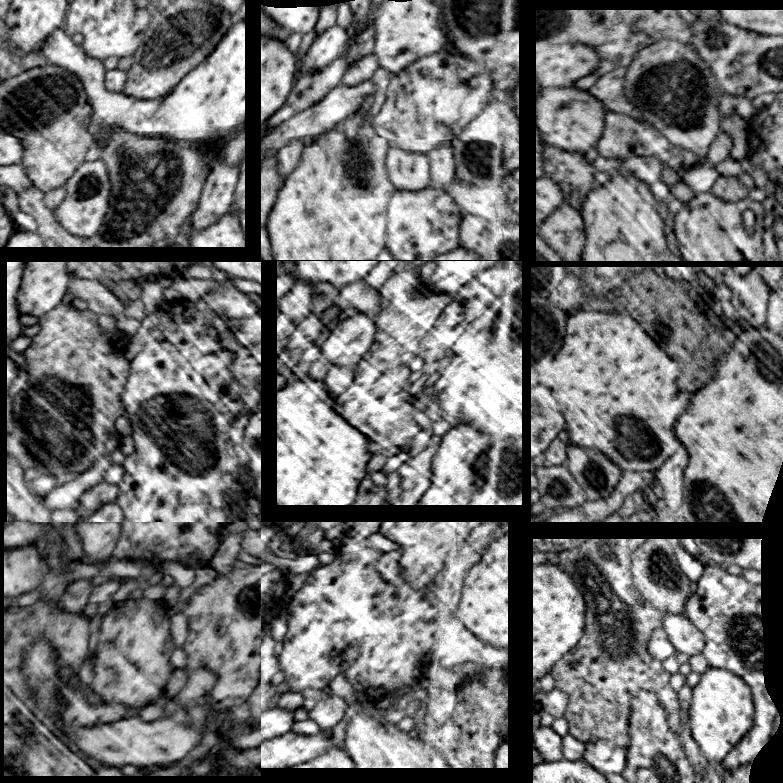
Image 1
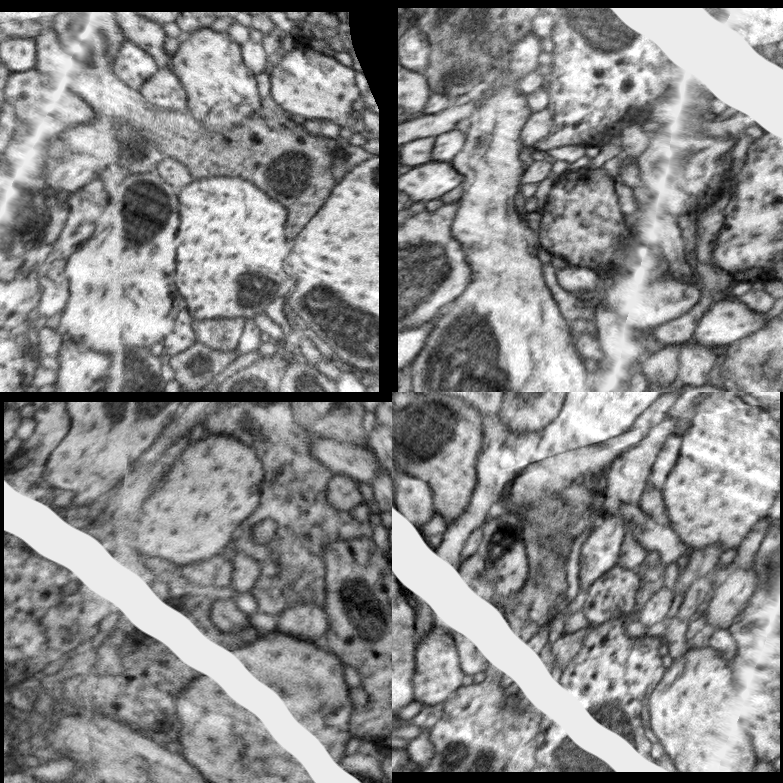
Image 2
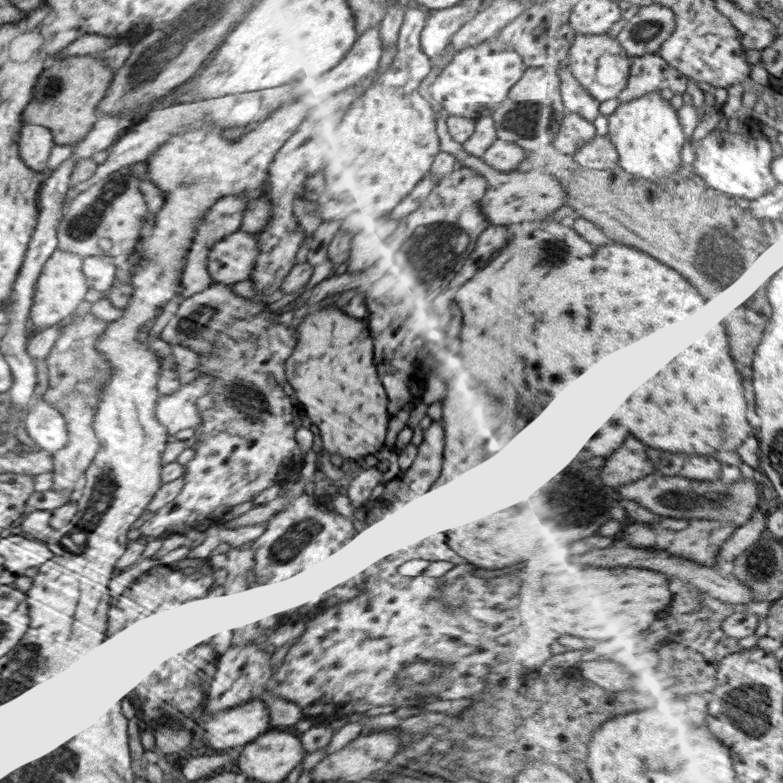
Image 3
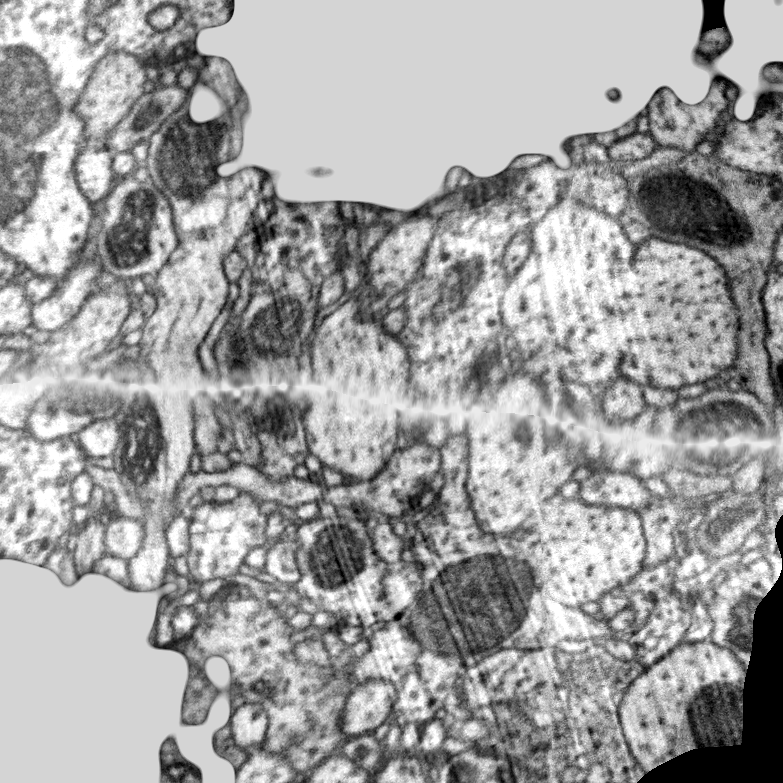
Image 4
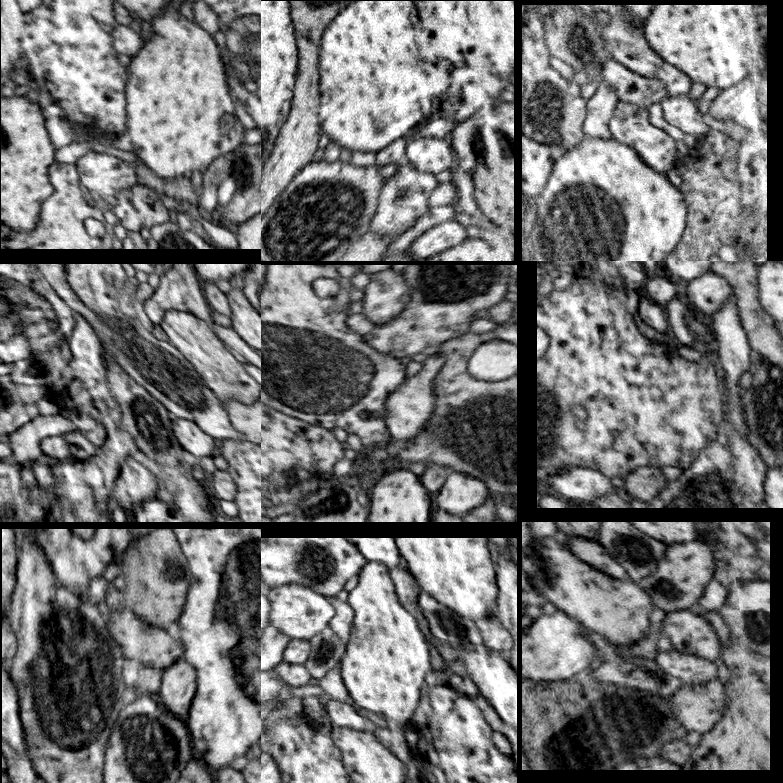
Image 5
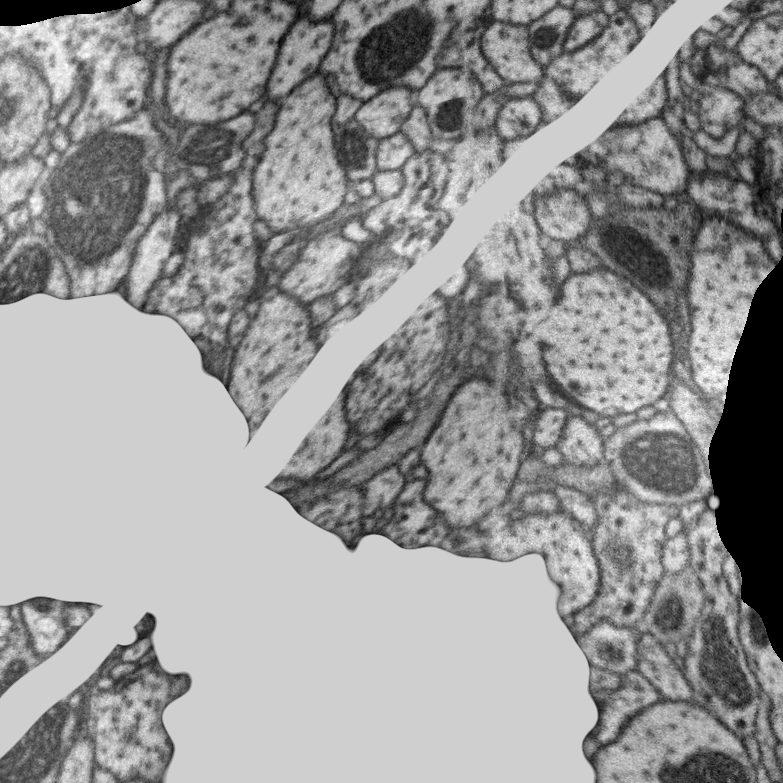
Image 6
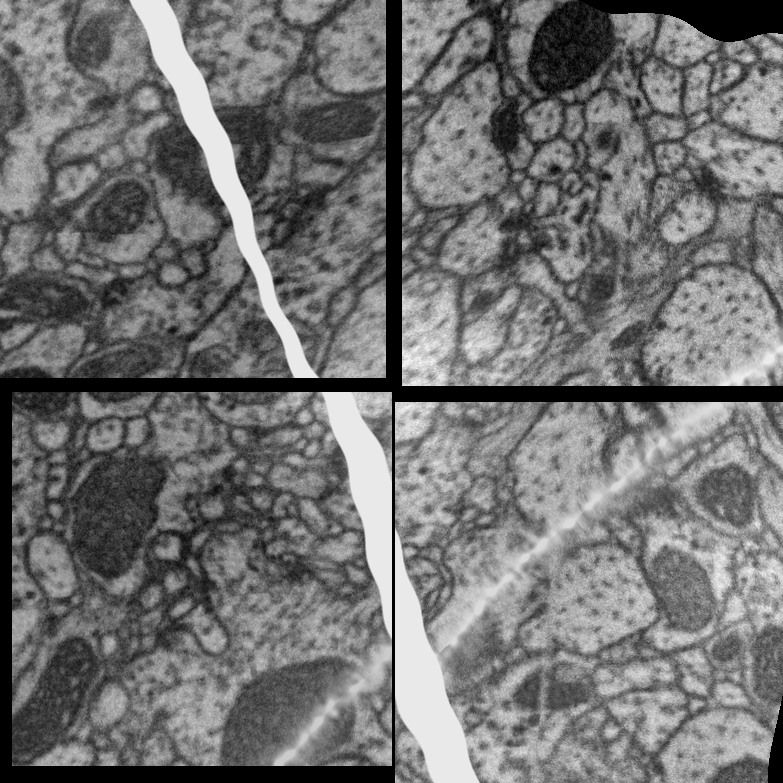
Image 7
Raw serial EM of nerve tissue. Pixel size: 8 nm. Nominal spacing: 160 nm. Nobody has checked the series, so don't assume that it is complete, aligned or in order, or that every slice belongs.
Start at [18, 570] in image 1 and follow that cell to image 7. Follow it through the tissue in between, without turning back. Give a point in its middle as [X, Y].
[47, 560]

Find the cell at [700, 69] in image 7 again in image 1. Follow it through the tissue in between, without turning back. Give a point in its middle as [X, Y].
[676, 92]

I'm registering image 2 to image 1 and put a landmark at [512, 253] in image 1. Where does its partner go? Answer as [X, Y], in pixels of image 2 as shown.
[127, 138]

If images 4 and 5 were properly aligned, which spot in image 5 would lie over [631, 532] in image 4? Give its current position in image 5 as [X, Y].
[662, 20]

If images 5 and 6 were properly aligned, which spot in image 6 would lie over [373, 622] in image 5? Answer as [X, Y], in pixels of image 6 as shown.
[311, 136]

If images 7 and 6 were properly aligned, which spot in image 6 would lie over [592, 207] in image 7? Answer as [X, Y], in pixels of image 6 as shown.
[442, 188]

